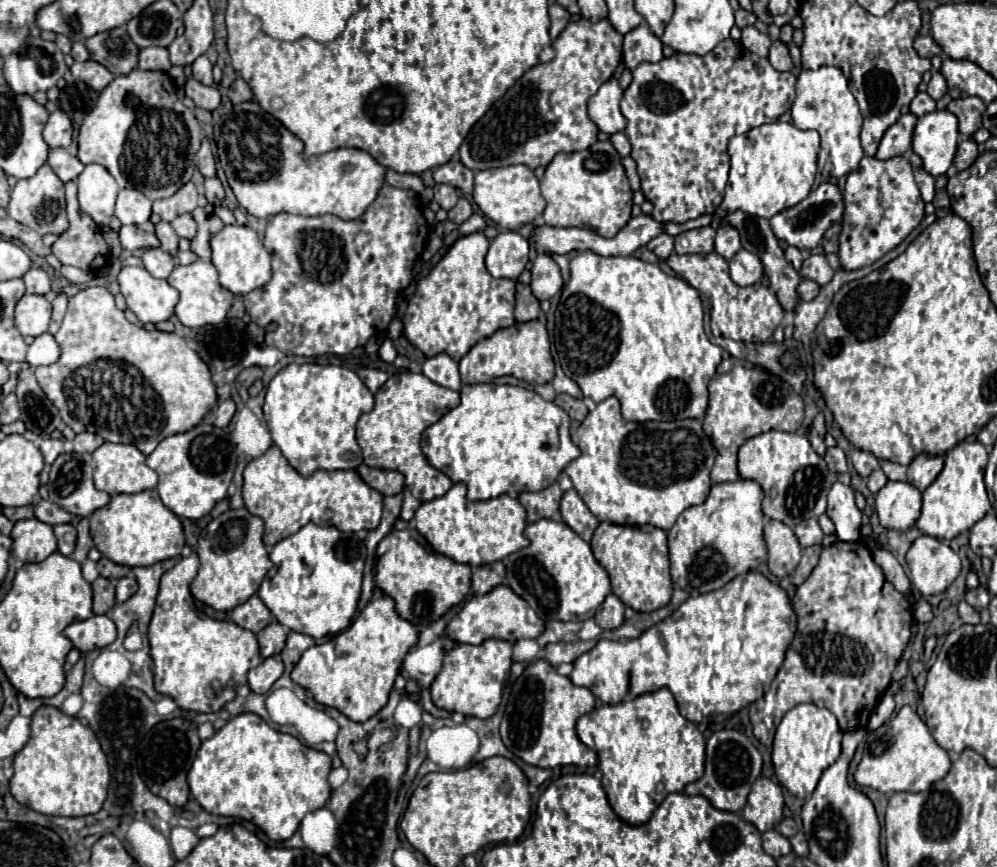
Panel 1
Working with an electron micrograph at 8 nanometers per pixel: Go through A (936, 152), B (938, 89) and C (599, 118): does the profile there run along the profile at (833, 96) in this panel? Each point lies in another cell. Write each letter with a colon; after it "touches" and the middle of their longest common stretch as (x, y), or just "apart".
A: apart
B: apart
C: apart

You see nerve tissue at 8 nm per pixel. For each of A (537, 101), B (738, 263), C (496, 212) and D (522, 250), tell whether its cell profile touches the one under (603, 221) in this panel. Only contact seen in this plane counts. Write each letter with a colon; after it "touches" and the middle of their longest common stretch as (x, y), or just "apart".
A: touches (570, 152)
B: apart
C: touches (543, 197)
D: apart

